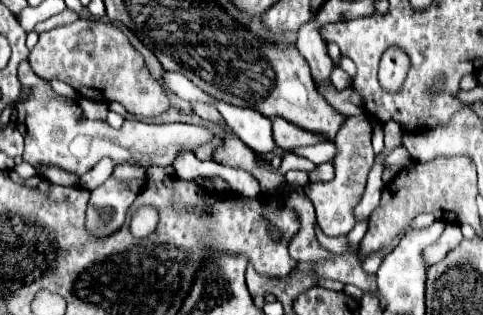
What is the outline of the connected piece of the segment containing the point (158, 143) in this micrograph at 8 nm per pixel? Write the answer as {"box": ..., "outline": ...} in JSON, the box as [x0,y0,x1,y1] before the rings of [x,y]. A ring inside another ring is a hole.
{"box":[16,61,214,177],"outline":[[[22,61],[18,65],[18,77],[22,89],[26,89],[30,95],[28,99],[16,105],[18,111],[16,125],[26,141],[26,151],[22,157],[26,163],[34,167],[52,165],[62,171],[74,173],[78,177],[88,173],[102,157],[110,157],[114,165],[132,163],[142,167],[150,167],[150,165],[166,167],[172,165],[182,151],[194,153],[200,145],[210,143],[214,137],[212,129],[198,127],[198,125],[186,125],[186,123],[148,125],[136,119],[126,119],[120,129],[114,129],[106,121],[88,119],[76,101],[56,95],[50,81],[38,77],[28,61]]]}

